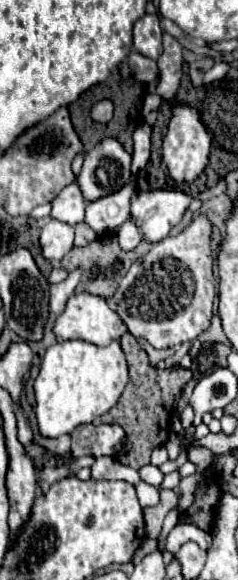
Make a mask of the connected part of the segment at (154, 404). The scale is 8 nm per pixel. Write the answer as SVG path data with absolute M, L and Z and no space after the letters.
M130 332L122 336L122 348L128 358L130 368L130 382L120 396L120 402L112 412L108 412L102 420L104 424L118 424L126 430L126 452L128 456L120 456L120 462L140 470L140 466L150 464L150 454L156 446L162 446L170 436L170 418L174 414L174 398L182 392L182 388L192 380L192 372L188 368L182 368L180 364L158 370L150 366L146 350L138 344L138 338L134 338Z

